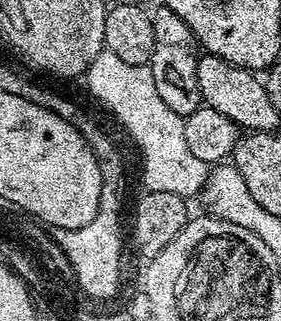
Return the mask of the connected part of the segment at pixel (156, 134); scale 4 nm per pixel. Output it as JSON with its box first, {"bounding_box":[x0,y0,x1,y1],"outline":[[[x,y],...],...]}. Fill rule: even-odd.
{"bounding_box":[84,48,208,200],"outline":[[[103,48],[86,70],[84,81],[91,96],[100,105],[110,109],[111,116],[130,133],[131,140],[138,145],[142,153],[141,178],[156,190],[169,190],[186,200],[192,199],[193,194],[194,197],[201,195],[208,165],[189,151],[184,136],[184,119],[172,112],[172,108],[168,108],[168,104],[164,104],[160,98],[160,92],[156,92],[156,80],[152,80],[149,65],[124,64],[120,56],[112,56],[110,50]]]}

